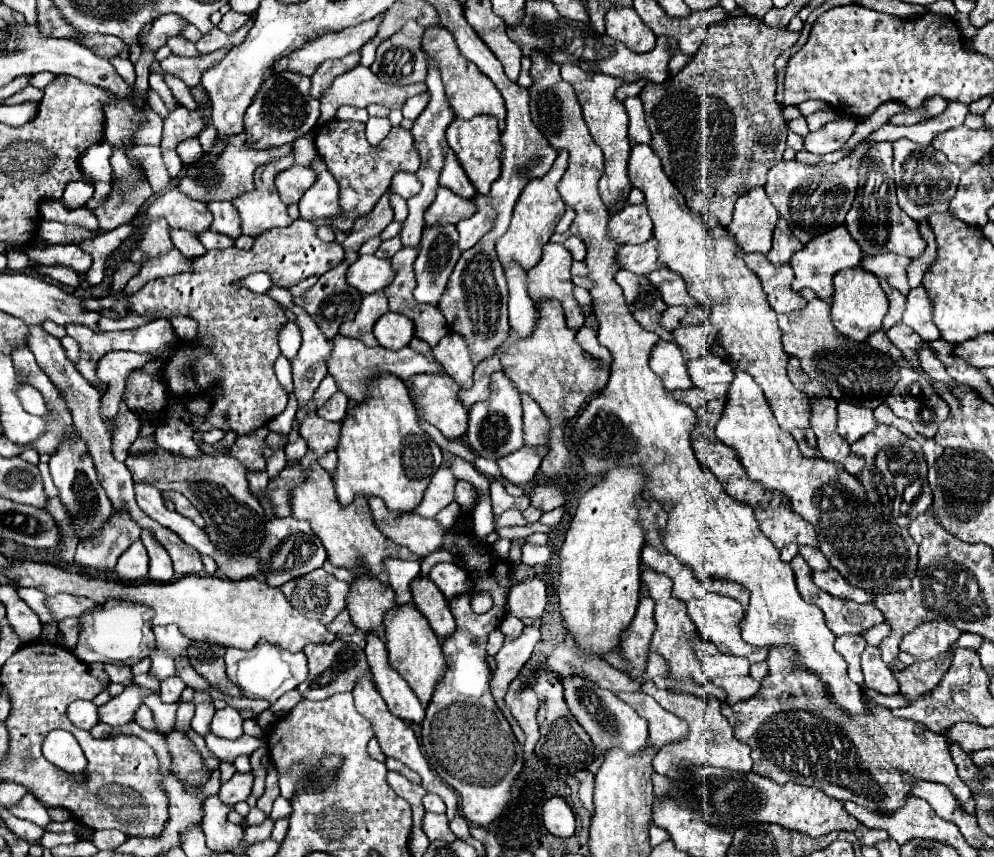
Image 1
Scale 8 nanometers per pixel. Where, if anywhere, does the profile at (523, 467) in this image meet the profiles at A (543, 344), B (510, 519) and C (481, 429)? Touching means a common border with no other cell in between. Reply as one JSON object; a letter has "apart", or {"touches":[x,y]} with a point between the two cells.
{"A":{"touches":[543,456]},"B":"apart","C":{"touches":[509,454]}}

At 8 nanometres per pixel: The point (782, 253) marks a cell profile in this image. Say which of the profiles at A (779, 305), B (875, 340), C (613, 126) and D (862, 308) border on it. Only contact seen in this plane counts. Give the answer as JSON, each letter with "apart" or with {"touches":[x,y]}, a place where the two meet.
{"A":{"touches":[774,263]},"B":"apart","C":"apart","D":"apart"}

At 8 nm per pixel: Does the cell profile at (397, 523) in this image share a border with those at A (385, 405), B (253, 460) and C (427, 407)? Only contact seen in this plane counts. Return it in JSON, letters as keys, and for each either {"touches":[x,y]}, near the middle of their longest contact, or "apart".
{"A":{"touches":[387,506]},"B":"apart","C":"apart"}

